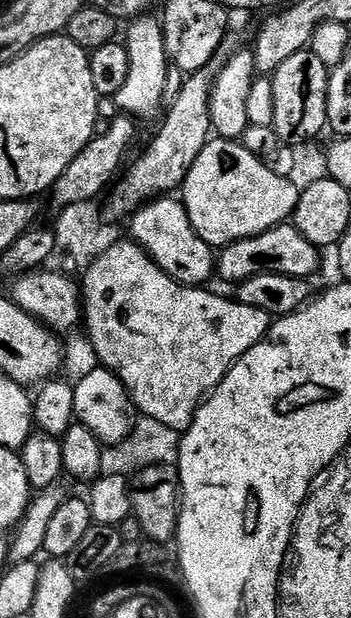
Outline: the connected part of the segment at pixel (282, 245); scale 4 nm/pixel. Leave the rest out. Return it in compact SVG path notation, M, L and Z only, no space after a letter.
M281 225L271 227L269 231L262 232L261 235L255 235L249 239L240 239L237 243L229 243L227 247L219 252L215 260L215 274L224 278L231 285L239 285L246 280L258 277L259 274L282 274L290 278L307 280L320 267L321 252L294 225Z

